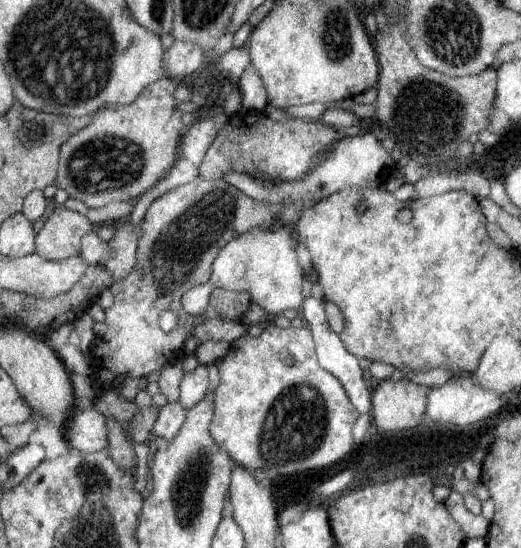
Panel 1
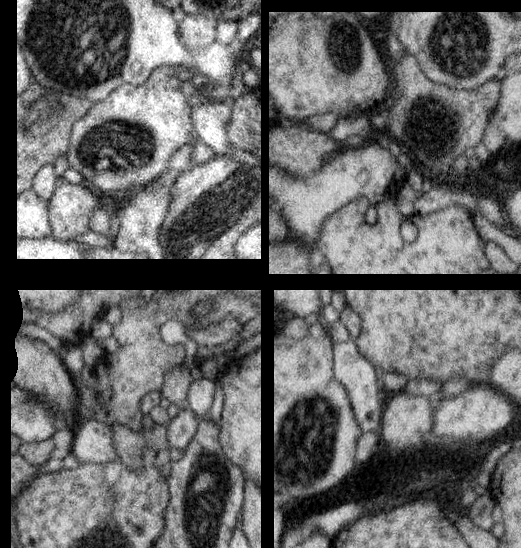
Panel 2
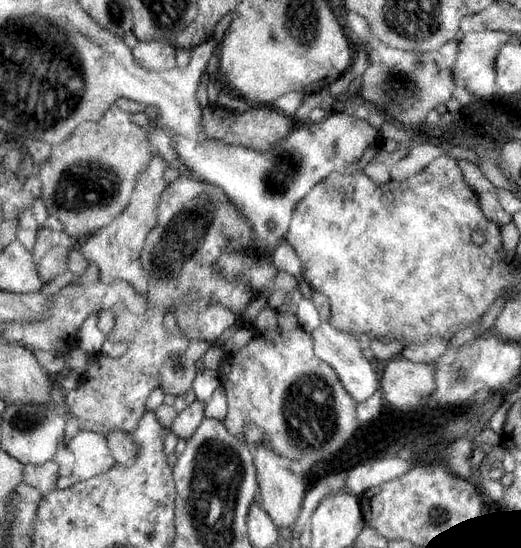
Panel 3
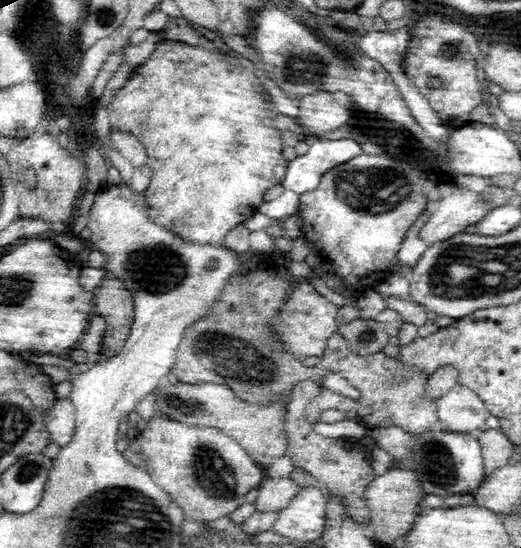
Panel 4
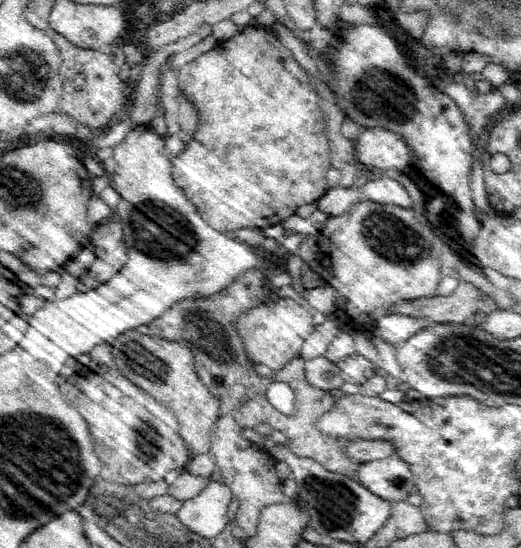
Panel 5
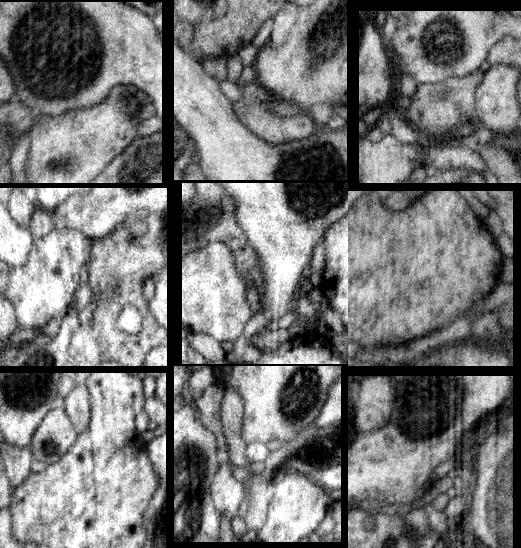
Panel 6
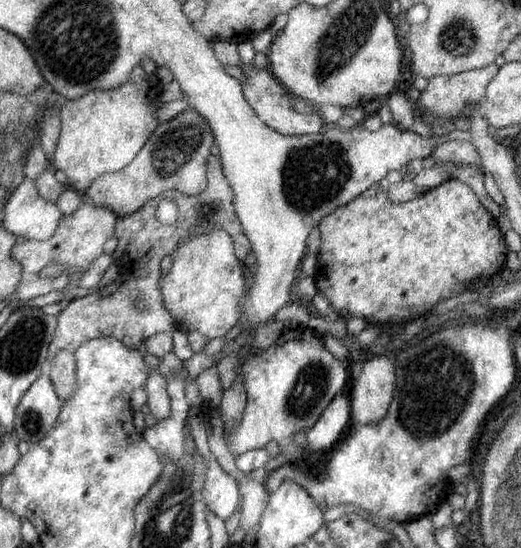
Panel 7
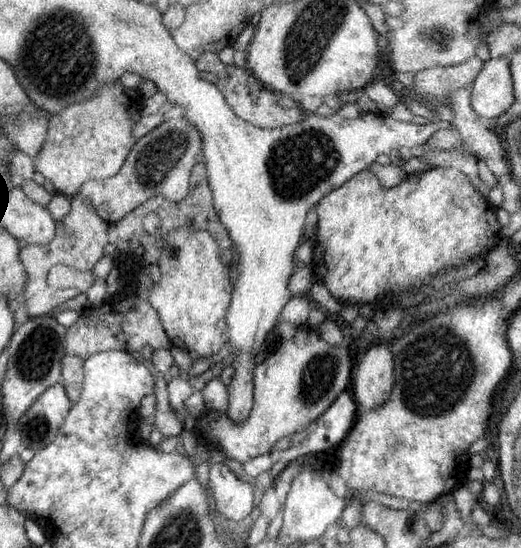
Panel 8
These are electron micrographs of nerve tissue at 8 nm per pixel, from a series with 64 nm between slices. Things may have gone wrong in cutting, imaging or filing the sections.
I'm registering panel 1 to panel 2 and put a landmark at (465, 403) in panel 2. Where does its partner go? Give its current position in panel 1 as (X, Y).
(453, 384)

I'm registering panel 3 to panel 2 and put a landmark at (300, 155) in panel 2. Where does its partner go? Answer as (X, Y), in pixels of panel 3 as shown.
(264, 142)

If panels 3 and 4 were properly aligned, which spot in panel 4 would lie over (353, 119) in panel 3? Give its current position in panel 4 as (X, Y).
(96, 220)

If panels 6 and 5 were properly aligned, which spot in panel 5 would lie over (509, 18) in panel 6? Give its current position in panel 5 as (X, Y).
(3, 7)

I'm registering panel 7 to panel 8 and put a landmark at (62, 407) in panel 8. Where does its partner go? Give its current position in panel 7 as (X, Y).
(51, 398)

